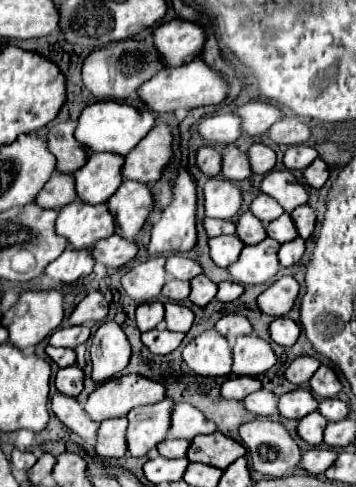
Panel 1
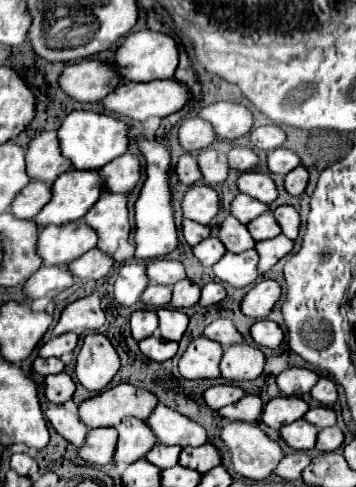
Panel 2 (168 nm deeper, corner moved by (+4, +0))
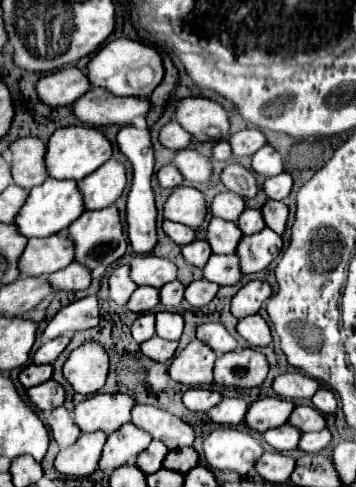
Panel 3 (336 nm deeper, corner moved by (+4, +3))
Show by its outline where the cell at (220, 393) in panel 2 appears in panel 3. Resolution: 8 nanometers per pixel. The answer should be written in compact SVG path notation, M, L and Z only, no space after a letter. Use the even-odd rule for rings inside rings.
M191 387L183 393L183 403L189 411L209 411L221 401L221 395L211 389L201 389L201 387Z

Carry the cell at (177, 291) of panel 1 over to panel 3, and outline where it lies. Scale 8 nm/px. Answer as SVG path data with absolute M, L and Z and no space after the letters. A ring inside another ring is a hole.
M137 287L131 299L127 301L127 309L135 313L147 313L159 305L159 289L155 287Z

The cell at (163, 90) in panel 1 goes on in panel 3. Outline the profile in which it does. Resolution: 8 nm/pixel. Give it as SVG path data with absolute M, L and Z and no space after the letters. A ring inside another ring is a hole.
M89 89L73 103L73 115L77 121L89 127L103 125L129 125L133 117L145 115L149 101L139 97L117 97L103 89Z

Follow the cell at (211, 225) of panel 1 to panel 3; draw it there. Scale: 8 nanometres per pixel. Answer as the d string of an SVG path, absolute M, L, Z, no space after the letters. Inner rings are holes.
M163 221L163 231L169 239L173 239L177 245L187 245L195 239L195 231L191 227L185 227L181 223L173 223L173 221Z

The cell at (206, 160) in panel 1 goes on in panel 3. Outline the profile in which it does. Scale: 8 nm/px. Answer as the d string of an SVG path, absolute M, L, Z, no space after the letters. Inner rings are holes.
M169 163L157 171L157 181L163 189L167 189L167 187L177 187L183 181L183 177L179 175L177 167L173 163Z

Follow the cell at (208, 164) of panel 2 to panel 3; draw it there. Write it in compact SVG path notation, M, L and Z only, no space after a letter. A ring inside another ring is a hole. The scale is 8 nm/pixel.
M195 149L177 151L173 163L179 169L179 173L183 175L183 179L189 183L203 183L211 175L211 161L205 159L203 155L199 155Z

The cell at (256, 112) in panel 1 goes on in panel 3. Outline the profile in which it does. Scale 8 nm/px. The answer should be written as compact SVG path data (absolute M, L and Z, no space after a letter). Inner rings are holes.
M185 97L175 103L175 121L197 141L221 141L229 135L225 109L203 97Z

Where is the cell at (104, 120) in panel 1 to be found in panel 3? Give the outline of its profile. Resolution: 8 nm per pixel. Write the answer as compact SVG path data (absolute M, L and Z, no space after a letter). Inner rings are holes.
M87 125L61 127L47 141L45 167L47 167L47 175L53 179L81 181L83 177L87 177L95 169L99 169L109 157L111 157L111 143L107 141L107 137L99 129L87 127Z

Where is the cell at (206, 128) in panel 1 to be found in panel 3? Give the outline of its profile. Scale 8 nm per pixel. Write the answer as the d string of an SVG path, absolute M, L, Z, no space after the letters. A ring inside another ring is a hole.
M171 121L167 123L161 131L159 131L159 143L167 149L173 149L173 151L179 151L179 149L185 149L191 141L191 135L187 131L183 131L183 127L177 123L177 121Z

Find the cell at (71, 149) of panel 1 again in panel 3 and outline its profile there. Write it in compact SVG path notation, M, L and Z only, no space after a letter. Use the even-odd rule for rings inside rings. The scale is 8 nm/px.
M35 137L17 139L9 145L13 183L23 189L41 185L47 179L45 171L45 143Z

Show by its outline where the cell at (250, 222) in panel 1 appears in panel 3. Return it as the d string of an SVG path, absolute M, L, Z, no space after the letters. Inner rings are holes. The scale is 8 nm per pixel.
M215 217L209 221L207 243L211 245L213 253L219 253L219 255L235 253L235 247L237 247L241 237L243 237L243 233L239 231L239 227L235 223L215 219Z

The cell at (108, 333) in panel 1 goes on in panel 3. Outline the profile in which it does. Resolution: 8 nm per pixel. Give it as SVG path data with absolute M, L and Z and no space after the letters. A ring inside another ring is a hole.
M83 343L75 351L71 351L69 359L63 365L63 377L73 387L75 393L93 395L105 385L109 371L109 357L105 349L95 343Z

